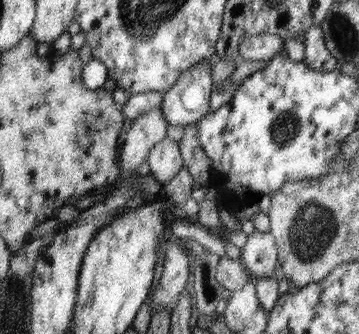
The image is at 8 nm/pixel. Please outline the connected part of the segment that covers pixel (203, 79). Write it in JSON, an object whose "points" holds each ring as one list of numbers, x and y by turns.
{"points":[[214,52,200,64,184,72,175,85,163,94,161,109,171,126,198,123,210,110,212,67,220,56]]}

